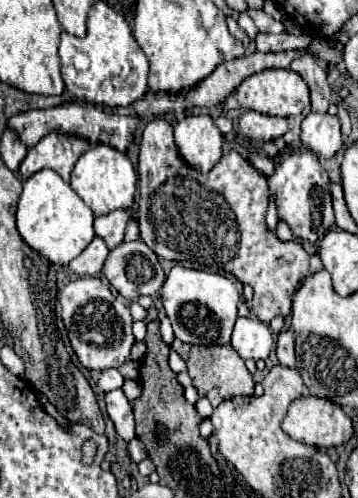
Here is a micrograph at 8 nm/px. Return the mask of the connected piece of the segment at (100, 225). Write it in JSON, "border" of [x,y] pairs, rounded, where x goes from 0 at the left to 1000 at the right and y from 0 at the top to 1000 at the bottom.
{"border":[[[346,420],[313,424],[302,432],[263,440],[263,464],[274,476],[291,480],[302,500],[318,500],[324,492],[335,492],[346,484],[346,460],[352,460],[358,440],[363,440],[358,424],[346,424]]]}

